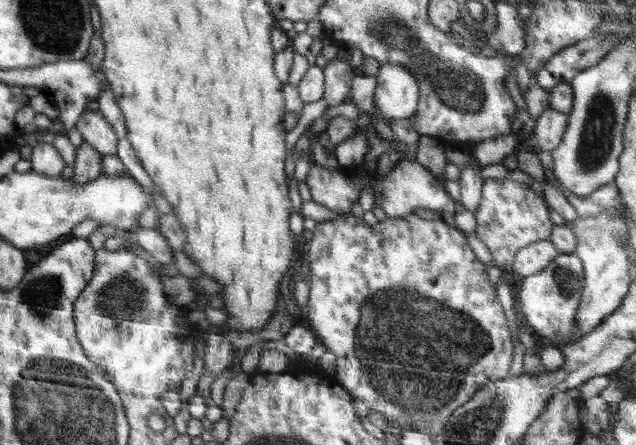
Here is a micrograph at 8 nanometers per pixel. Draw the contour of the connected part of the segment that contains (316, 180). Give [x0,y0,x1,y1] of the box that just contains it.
[305,163,369,216]

